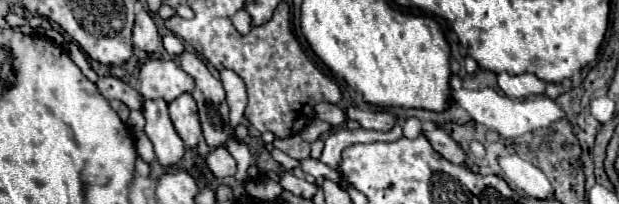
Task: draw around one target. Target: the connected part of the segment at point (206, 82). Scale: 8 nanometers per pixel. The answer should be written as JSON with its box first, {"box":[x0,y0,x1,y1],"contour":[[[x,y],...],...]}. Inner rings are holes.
{"box":[181,54,237,148],"contour":[[[181,54],[181,68],[195,80],[193,98],[197,102],[201,128],[205,142],[211,148],[227,146],[229,140],[237,140],[235,128],[229,122],[229,104],[225,100],[225,90],[219,78],[215,78],[209,68],[195,54]]]}

